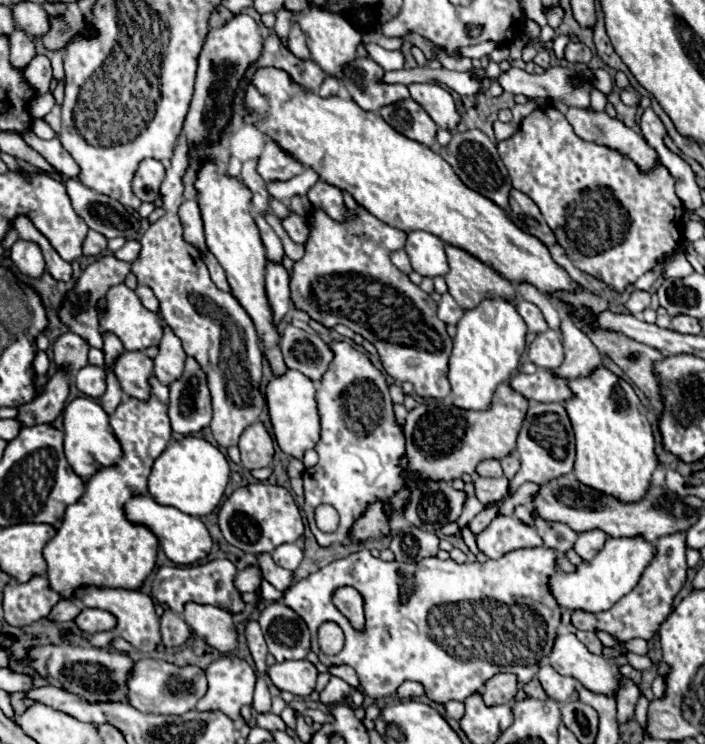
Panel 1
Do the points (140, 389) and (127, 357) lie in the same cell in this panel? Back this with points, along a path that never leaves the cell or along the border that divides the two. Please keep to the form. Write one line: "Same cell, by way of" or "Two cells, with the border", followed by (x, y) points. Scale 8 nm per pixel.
Same cell, by way of (141, 392), (145, 389)

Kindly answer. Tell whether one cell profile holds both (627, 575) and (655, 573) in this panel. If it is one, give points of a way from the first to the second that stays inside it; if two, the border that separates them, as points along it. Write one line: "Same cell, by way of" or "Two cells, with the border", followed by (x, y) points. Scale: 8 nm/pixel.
Two cells, with the border (608, 610), (620, 598), (627, 596), (636, 587), (644, 570), (656, 557), (657, 548), (655, 543)

